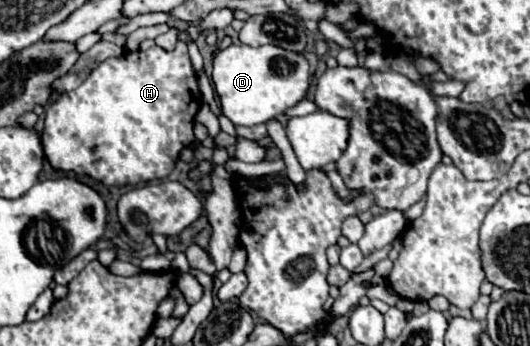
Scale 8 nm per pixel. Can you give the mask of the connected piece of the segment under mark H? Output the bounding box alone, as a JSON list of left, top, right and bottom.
[43,41,203,187]

